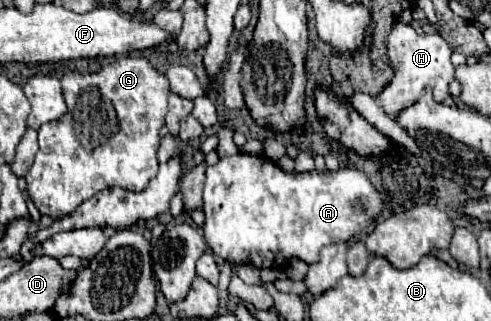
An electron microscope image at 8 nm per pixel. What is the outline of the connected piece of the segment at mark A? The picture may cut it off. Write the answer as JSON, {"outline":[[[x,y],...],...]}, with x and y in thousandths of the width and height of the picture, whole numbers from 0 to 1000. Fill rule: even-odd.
{"outline":[[[485,474],[448,492],[444,511],[424,517],[415,579],[415,741],[432,785],[468,822],[513,822],[521,835],[578,841],[599,804],[640,822],[652,773],[680,754],[709,754],[733,729],[782,654],[782,617],[758,579],[754,555],[729,523],[688,523],[684,536],[582,536],[542,486],[513,486]]]}

